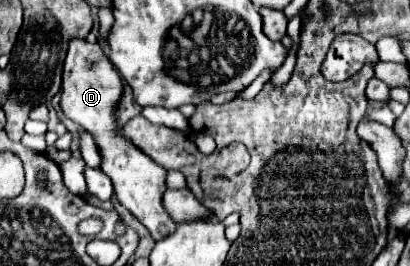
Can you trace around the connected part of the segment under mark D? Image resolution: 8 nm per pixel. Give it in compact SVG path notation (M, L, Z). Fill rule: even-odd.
M71 38L67 58L65 58L65 68L63 68L61 108L67 118L81 124L85 130L89 130L95 136L97 146L103 154L101 168L111 178L117 200L149 230L153 240L159 242L165 236L173 234L173 230L177 228L177 224L173 222L173 218L163 206L163 194L167 190L165 184L167 170L163 170L141 150L137 150L131 142L127 142L117 134L113 112L121 98L121 92L123 92L121 78L109 64L103 48L99 44L89 44L83 38Z

